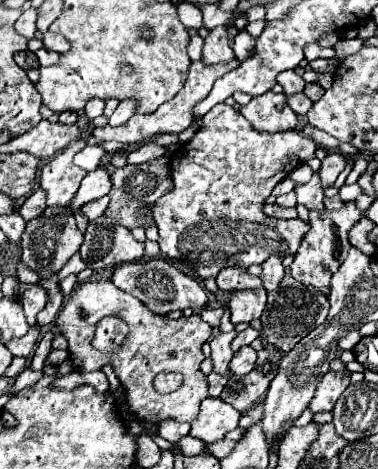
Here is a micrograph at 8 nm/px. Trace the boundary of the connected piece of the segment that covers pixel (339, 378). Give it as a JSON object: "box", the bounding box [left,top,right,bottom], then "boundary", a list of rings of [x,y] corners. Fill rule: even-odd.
{"box":[310,370,350,414],"boundary":[[[342,370],[342,372],[328,372],[324,374],[322,382],[318,384],[316,388],[316,394],[314,398],[310,400],[310,410],[312,414],[318,414],[318,412],[328,412],[334,408],[336,400],[342,396],[342,392],[350,386],[350,372],[348,370]]]}

